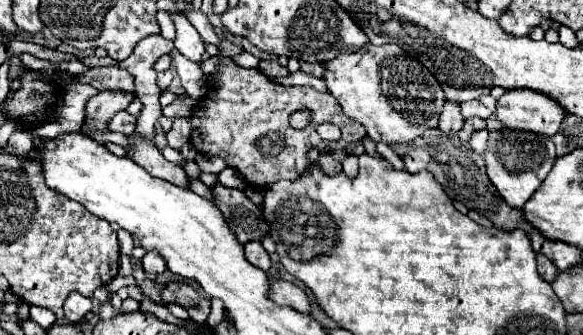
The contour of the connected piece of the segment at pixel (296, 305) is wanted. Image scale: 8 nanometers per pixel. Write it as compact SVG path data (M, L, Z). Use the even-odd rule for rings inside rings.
M272 281L270 291L268 291L268 299L272 299L278 305L292 307L300 313L310 313L308 295L300 287L296 287L294 283L288 283L288 281Z

